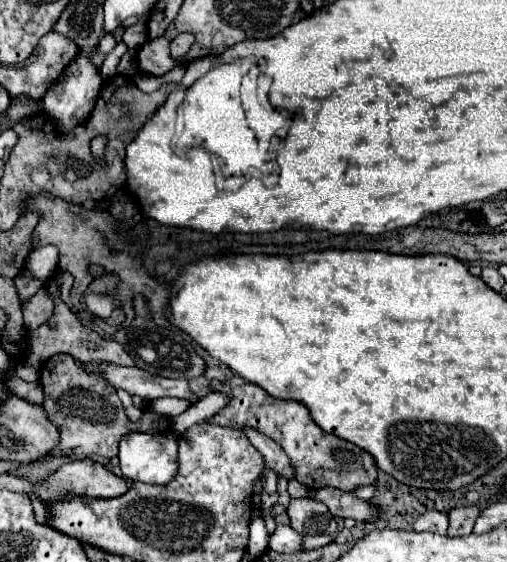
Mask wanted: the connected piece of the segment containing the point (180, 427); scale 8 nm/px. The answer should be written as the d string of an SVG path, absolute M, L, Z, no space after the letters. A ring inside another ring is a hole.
M211 392L205 398L201 398L195 406L173 418L173 428L183 434L187 428L191 428L197 422L207 422L211 420L219 410L223 410L229 404L229 396L223 392Z

